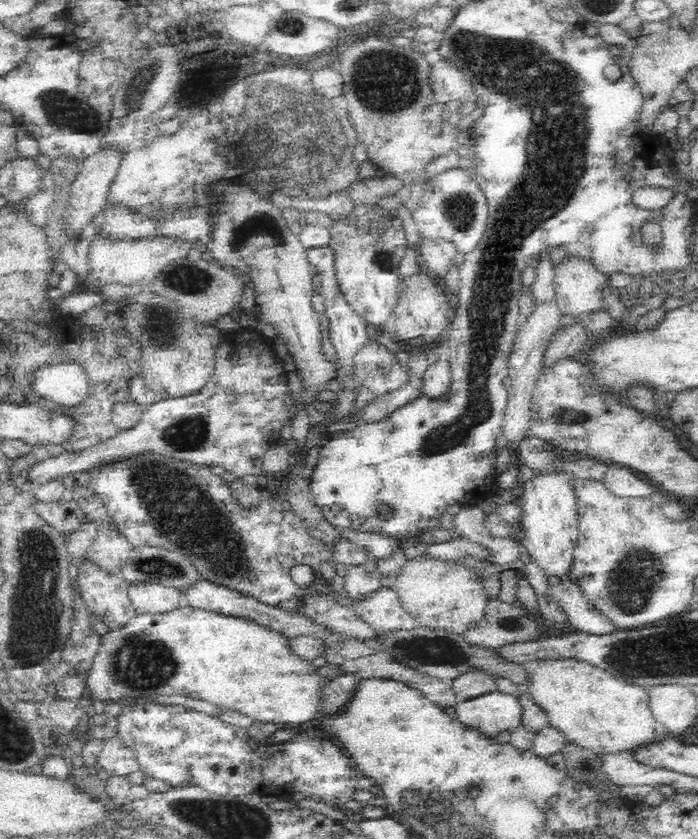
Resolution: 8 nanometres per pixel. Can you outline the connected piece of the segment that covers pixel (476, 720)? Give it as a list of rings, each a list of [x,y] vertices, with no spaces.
[[[503,688],[466,702],[457,703],[456,718],[466,727],[494,738],[500,732],[521,726],[523,709],[516,692]]]

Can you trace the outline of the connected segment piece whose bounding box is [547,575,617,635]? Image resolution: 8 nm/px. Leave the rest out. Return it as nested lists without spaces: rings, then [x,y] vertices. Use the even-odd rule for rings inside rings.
[[[548,575],[549,596],[554,599],[574,632],[586,634],[610,634],[617,627],[608,622],[586,600],[582,589],[568,575]]]

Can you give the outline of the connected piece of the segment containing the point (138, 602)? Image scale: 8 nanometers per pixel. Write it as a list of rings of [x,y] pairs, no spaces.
[[[160,583],[129,584],[127,593],[137,614],[166,614],[185,601],[177,588]]]

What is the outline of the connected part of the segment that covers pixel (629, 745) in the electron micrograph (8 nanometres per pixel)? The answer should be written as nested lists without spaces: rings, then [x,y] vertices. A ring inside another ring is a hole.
[[[538,661],[530,686],[526,691],[533,697],[548,716],[549,725],[558,728],[568,742],[587,748],[596,754],[618,754],[634,757],[638,748],[668,740],[672,734],[657,721],[650,709],[649,688],[626,683],[606,672],[606,670],[579,661]]]

